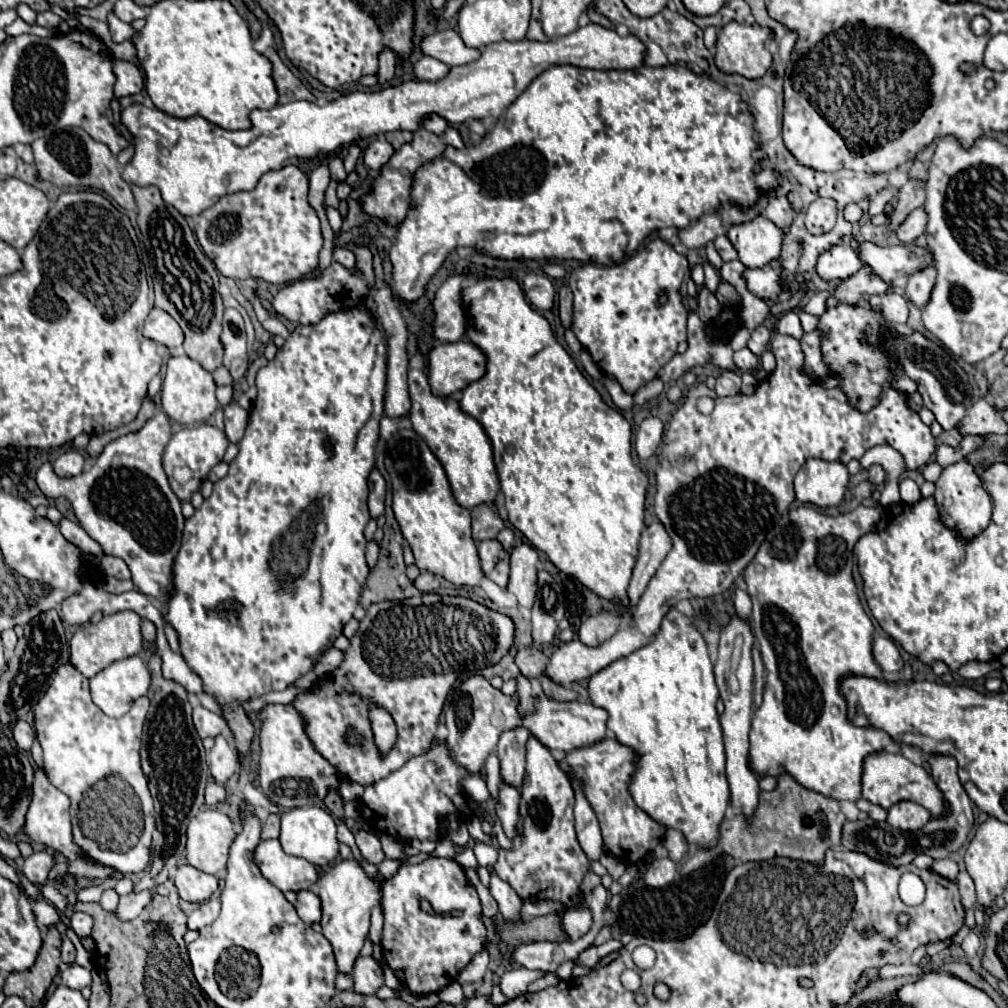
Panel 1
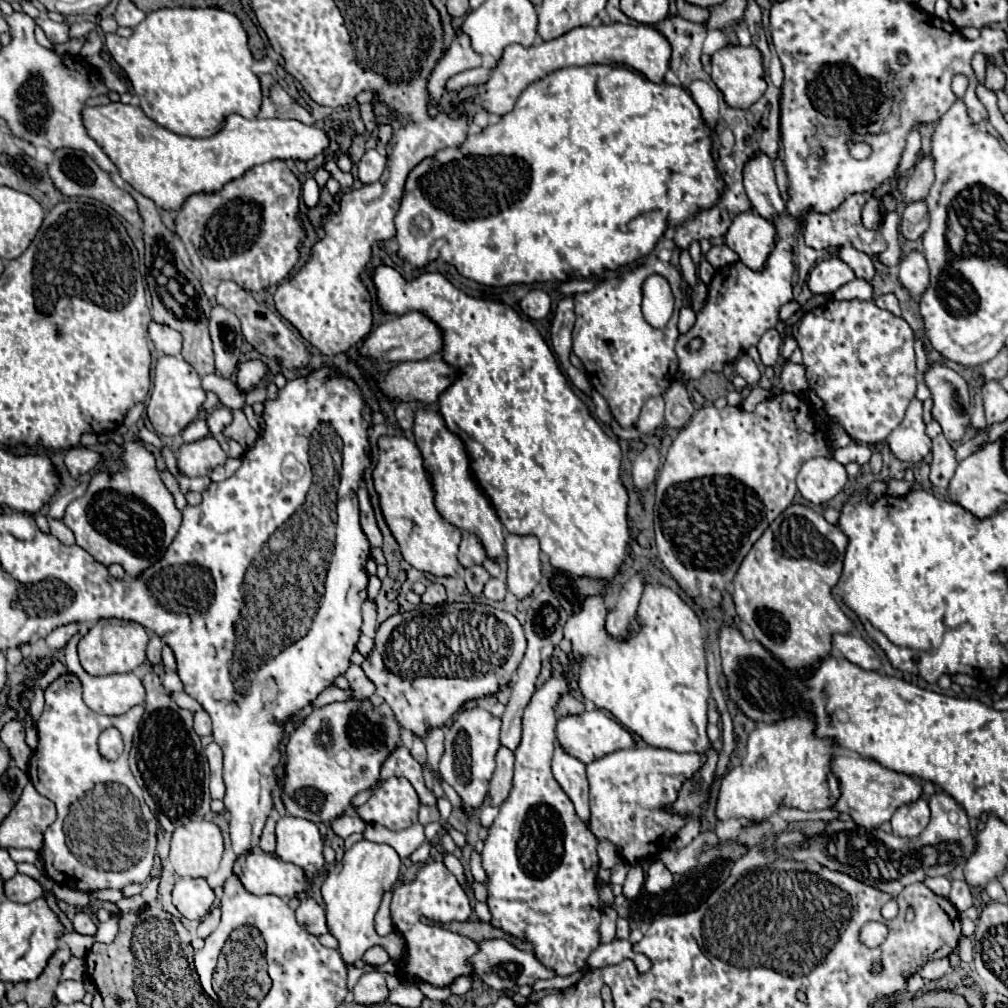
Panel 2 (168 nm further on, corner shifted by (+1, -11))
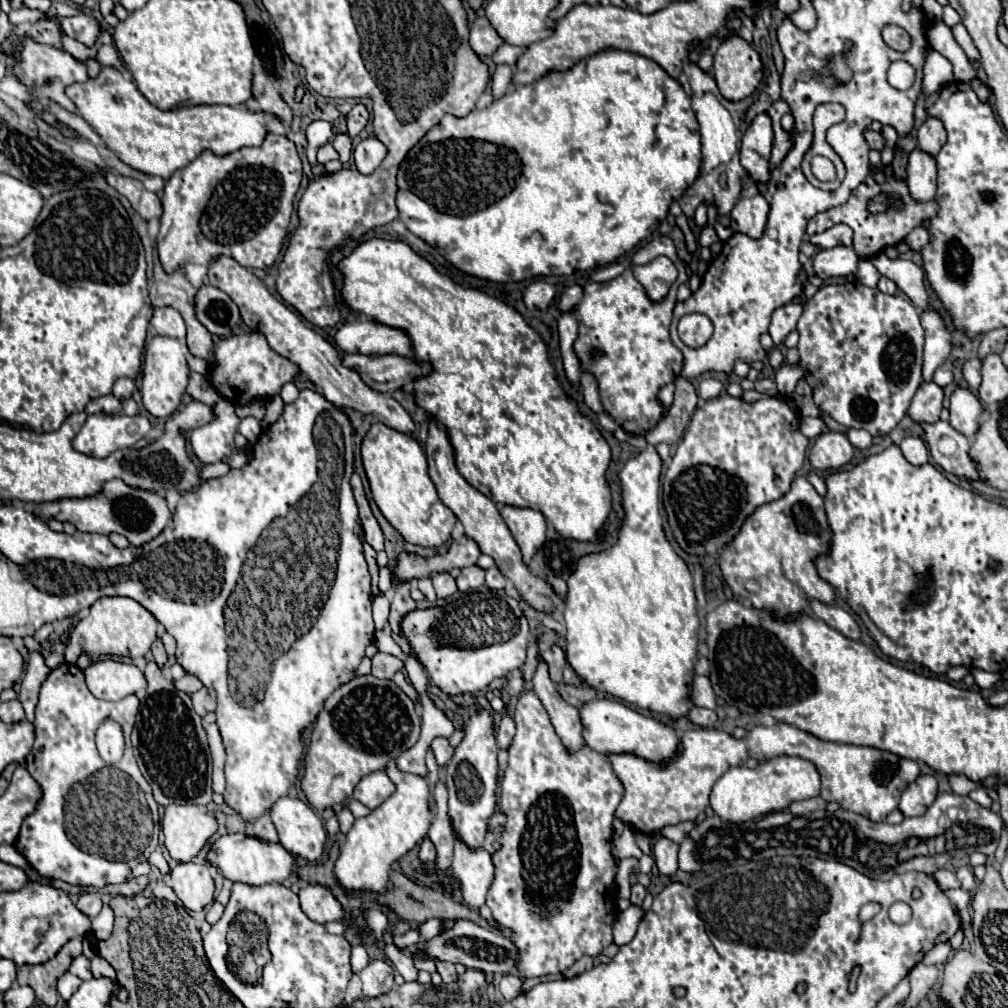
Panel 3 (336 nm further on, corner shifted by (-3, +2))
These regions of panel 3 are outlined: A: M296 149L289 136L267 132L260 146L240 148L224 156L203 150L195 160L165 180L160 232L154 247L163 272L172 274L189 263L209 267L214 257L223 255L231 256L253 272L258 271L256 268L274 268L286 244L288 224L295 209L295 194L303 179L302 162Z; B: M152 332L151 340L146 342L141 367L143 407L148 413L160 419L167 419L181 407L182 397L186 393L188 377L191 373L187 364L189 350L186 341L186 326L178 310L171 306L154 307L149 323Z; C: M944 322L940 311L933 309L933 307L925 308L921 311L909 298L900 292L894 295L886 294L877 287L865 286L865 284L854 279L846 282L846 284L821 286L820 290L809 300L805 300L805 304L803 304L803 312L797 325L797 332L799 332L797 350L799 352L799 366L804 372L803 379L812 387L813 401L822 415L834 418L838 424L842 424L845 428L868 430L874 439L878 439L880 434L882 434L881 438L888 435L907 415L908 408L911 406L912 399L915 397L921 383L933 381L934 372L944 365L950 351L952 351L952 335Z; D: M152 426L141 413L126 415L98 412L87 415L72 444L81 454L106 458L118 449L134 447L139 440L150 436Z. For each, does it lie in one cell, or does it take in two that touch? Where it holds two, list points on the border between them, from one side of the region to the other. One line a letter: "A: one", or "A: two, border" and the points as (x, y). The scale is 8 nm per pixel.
A: one
B: two, border (154, 334), (175, 337), (184, 343)
C: two, border (921, 311), (919, 313), (919, 320), (924, 330), (924, 341), (921, 351), (922, 382)
D: one

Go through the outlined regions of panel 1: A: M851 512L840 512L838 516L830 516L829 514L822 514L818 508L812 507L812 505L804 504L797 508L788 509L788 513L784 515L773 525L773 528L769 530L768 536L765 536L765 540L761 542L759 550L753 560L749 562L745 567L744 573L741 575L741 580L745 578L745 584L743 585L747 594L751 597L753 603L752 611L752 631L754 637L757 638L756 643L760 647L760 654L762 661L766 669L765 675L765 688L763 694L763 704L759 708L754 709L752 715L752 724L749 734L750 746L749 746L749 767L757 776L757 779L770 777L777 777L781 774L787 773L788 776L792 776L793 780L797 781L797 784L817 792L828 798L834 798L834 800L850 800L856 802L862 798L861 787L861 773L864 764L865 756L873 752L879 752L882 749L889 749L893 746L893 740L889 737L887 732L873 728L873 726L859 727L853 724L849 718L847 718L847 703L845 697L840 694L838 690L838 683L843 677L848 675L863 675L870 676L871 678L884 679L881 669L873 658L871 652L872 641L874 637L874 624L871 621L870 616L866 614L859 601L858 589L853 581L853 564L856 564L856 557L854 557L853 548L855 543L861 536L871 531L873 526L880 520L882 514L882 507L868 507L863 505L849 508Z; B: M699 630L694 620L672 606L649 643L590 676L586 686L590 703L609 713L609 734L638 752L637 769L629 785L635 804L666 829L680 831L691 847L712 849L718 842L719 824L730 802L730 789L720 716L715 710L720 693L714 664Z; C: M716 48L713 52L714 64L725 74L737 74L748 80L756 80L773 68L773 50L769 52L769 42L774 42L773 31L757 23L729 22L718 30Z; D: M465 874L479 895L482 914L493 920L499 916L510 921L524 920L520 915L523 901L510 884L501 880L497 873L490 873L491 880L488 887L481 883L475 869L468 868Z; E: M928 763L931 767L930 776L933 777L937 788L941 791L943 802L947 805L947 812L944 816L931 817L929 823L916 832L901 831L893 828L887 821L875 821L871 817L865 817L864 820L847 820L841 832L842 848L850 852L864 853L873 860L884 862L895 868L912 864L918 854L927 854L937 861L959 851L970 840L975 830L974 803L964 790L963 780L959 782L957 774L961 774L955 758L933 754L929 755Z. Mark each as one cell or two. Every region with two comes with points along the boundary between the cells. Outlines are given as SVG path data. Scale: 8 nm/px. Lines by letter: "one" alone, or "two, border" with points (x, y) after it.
A: one
B: one
C: one
D: two, border (488, 887), (488, 892), (496, 901), (499, 915)
E: one

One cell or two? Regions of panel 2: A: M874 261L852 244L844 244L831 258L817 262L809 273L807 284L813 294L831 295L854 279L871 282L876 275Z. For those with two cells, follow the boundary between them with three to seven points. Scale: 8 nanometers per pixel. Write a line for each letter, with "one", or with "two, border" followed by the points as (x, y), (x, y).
A: two, border (837, 254), (848, 266), (857, 278)

